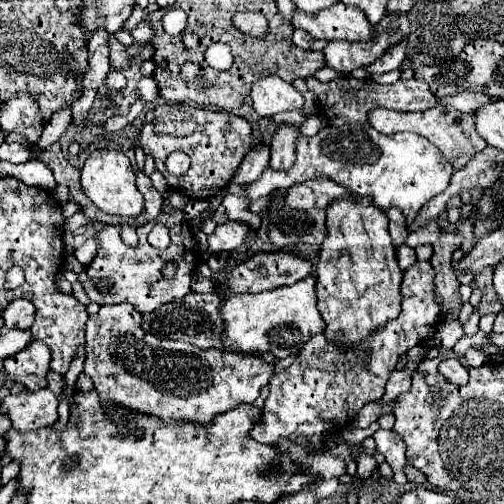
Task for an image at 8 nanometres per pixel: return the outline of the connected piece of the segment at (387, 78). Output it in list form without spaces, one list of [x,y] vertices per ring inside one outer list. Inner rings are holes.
[[[396,69],[385,74],[372,74],[371,80],[380,84],[393,84],[400,79],[401,74],[402,71]]]

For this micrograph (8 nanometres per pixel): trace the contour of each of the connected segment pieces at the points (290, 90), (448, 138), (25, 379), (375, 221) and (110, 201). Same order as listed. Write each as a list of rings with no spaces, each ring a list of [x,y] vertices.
[[[268,75],[252,87],[252,107],[260,117],[274,117],[282,111],[302,111],[304,97],[292,83],[282,81],[278,75]]]
[[[378,107],[368,113],[368,121],[378,133],[392,135],[392,133],[400,133],[400,131],[412,131],[416,135],[426,137],[432,145],[438,147],[438,151],[444,155],[444,159],[454,169],[464,167],[476,153],[480,153],[480,149],[486,147],[486,141],[476,133],[476,129],[472,125],[472,113],[462,113],[452,107],[432,107],[426,111],[414,111],[414,113],[390,111],[390,109]]]
[[[32,341],[12,359],[4,359],[4,371],[16,383],[26,385],[28,391],[46,387],[46,373],[50,369],[50,349],[42,341]]]
[[[354,197],[352,201],[350,199],[332,201],[332,205],[328,207],[326,225],[328,225],[328,237],[320,245],[318,269],[316,269],[318,311],[326,321],[326,331],[324,331],[326,339],[340,347],[352,347],[400,315],[400,305],[402,305],[400,285],[404,271],[398,267],[396,249],[388,235],[388,219],[384,211],[376,209],[370,201],[364,201],[364,197]]]
[[[96,149],[90,153],[82,167],[82,177],[80,177],[82,189],[86,197],[104,213],[110,215],[138,215],[144,207],[144,197],[136,189],[136,173],[132,169],[130,159],[122,151],[112,151],[112,149]]]

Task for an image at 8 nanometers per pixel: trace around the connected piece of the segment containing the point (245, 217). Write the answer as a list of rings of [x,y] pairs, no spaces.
[[[224,195],[224,201],[222,201],[222,205],[224,205],[224,209],[226,209],[226,213],[228,213],[228,217],[230,219],[240,219],[240,221],[248,221],[254,229],[258,229],[260,227],[260,217],[256,217],[254,213],[250,213],[248,211],[248,199],[244,199],[244,197],[238,197],[238,195]]]

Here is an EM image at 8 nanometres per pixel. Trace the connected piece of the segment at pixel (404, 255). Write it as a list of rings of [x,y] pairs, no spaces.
[[[400,245],[398,247],[398,259],[400,259],[400,267],[406,271],[406,269],[410,269],[418,259],[416,259],[416,251],[412,249],[412,247],[408,247],[408,245]]]

